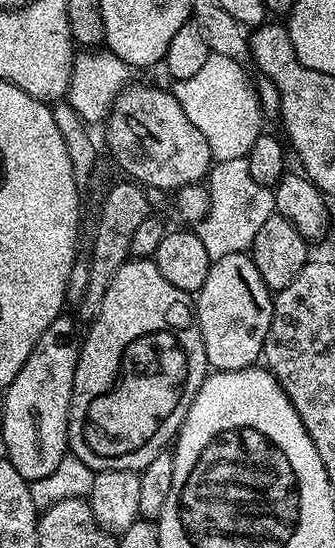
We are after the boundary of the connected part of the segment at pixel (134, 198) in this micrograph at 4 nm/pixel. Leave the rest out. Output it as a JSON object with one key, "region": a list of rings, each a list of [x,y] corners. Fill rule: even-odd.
{"region":[[[125,183],[111,186],[110,193],[103,198],[102,209],[98,212],[98,229],[94,232],[94,245],[88,249],[90,258],[88,286],[82,299],[76,304],[79,321],[82,319],[83,322],[89,322],[96,318],[96,314],[100,310],[100,302],[104,302],[104,294],[108,290],[116,270],[120,270],[120,266],[130,256],[132,233],[135,232],[136,226],[140,226],[140,222],[144,222],[146,216],[151,215],[152,208],[145,196],[147,193],[137,183]]]}

